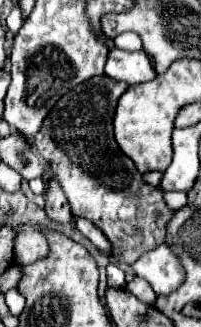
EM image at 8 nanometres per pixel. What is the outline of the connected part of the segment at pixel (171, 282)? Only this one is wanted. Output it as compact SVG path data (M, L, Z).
M165 243L153 251L143 253L143 257L133 263L133 271L139 277L147 279L157 295L167 295L175 291L185 277L183 265Z

